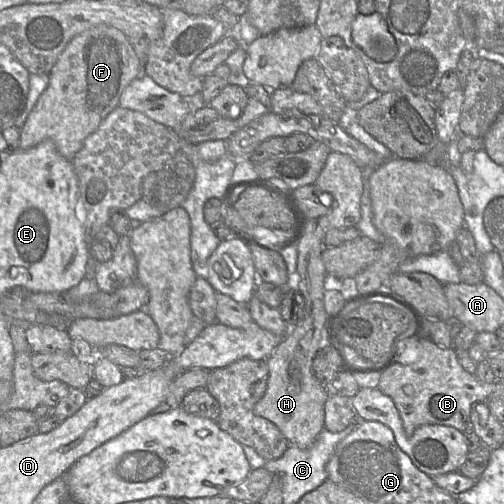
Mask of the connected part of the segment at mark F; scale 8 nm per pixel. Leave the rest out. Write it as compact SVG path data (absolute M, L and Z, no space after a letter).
M97 25L75 36L53 66L47 88L20 129L19 149L29 149L51 139L59 153L72 161L85 139L119 106L124 89L142 74L143 65L120 30Z

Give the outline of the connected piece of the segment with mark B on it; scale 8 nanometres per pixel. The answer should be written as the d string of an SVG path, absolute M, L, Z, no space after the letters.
M410 337L398 344L394 364L381 373L378 388L393 400L410 437L422 425L450 426L462 433L473 431L471 406L486 401L497 389L497 380L485 383L465 371L454 348L441 347L423 337Z

